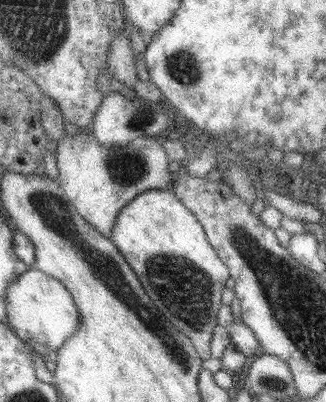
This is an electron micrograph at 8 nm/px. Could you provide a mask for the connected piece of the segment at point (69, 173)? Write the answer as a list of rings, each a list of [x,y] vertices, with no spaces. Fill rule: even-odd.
[[[91,129],[80,130],[75,136],[70,134],[64,136],[57,144],[56,152],[60,170],[60,179],[58,180],[67,192],[68,197],[73,201],[80,215],[94,224],[97,231],[103,233],[104,236],[108,236],[109,239],[124,206],[127,206],[145,191],[168,188],[166,185],[169,185],[172,177],[176,175],[170,172],[171,159],[167,148],[155,136],[142,136],[126,144],[118,144],[112,147],[100,144],[100,140],[91,132]]]

